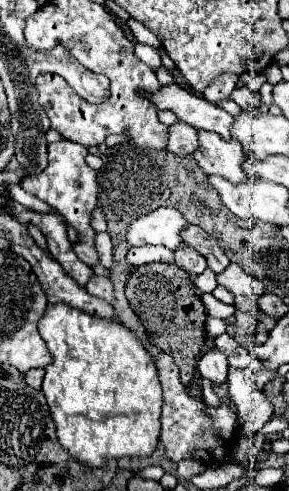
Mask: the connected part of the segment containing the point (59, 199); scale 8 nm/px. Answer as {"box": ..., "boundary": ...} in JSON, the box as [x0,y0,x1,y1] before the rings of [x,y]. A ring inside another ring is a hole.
{"box":[20,139,100,267],"boundary":[[[60,139],[56,143],[50,143],[48,145],[48,167],[38,175],[24,177],[20,181],[20,187],[32,193],[34,197],[38,197],[40,201],[52,205],[60,215],[70,215],[70,225],[78,231],[74,253],[78,255],[80,261],[92,267],[100,263],[100,257],[94,245],[96,231],[90,225],[90,215],[98,201],[98,181],[96,181],[96,171],[86,165],[86,155],[88,155],[88,147],[84,147],[82,143],[72,143],[70,139]]]}

